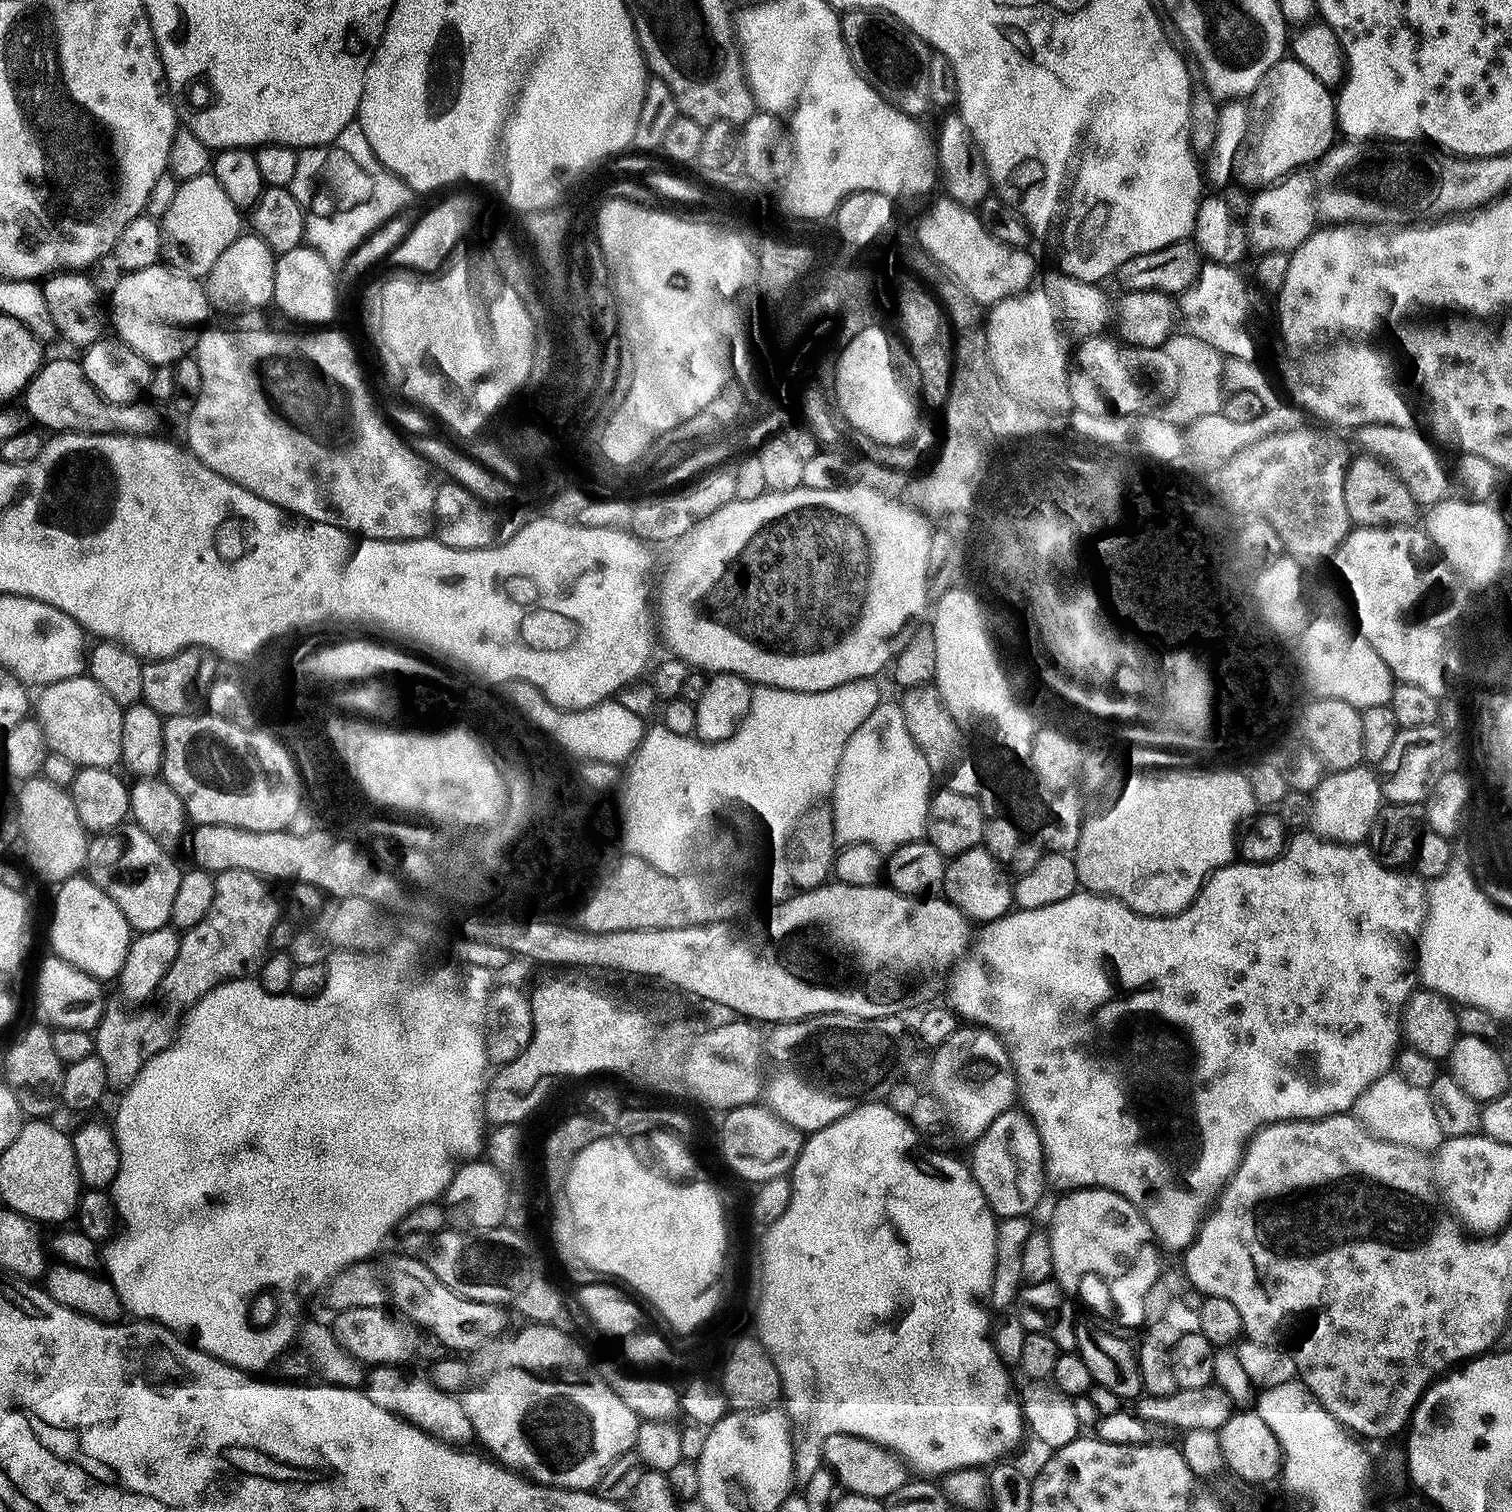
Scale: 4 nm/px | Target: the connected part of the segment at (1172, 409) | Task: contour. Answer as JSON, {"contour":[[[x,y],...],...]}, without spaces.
{"contour":[[[1184,334],[1175,339],[1173,356],[1180,368],[1179,385],[1167,399],[1163,407],[1166,422],[1174,422],[1184,428],[1200,417],[1218,413],[1223,409],[1224,391],[1224,356],[1203,335]]]}

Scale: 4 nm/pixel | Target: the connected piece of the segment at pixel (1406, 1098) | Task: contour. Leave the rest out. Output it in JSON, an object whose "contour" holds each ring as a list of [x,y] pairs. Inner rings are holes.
{"contour":[[[1395,1074],[1378,1078],[1378,1082],[1371,1084],[1356,1099],[1354,1115],[1360,1125],[1379,1140],[1415,1148],[1421,1154],[1431,1153],[1439,1148],[1441,1140],[1445,1139],[1442,1130],[1438,1130],[1434,1106],[1430,1106],[1428,1093],[1402,1082],[1402,1078]]]}

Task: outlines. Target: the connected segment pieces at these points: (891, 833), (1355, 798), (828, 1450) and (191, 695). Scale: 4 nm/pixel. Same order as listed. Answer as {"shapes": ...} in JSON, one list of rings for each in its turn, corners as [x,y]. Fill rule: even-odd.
{"shapes":[[[[880,703],[874,714],[870,714],[870,718],[866,718],[866,722],[862,722],[862,726],[854,730],[854,734],[850,734],[836,767],[836,780],[830,793],[830,807],[837,841],[841,845],[869,844],[885,854],[891,854],[903,844],[923,840],[926,806],[933,791],[932,771],[930,766],[926,766],[926,758],[922,758],[922,750],[918,750],[914,738],[910,738],[910,730],[906,730],[906,720],[902,718],[899,703]]],[[[1371,767],[1328,772],[1310,793],[1306,824],[1312,835],[1322,840],[1333,840],[1335,844],[1364,844],[1381,807],[1380,781]]],[[[830,1434],[823,1437],[824,1460],[827,1469],[836,1478],[837,1484],[845,1493],[865,1496],[884,1502],[904,1491],[910,1480],[910,1469],[895,1452],[880,1444],[854,1434]],[[888,1496],[888,1497],[887,1497]]],[[[187,648],[165,660],[150,660],[142,670],[142,700],[159,716],[186,716],[205,703],[208,688],[217,680],[218,660],[207,648]]]]}

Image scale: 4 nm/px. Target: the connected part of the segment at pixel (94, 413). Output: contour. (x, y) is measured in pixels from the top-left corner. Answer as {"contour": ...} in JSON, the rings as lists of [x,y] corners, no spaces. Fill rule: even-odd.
{"contour":[[[64,356],[61,360],[51,360],[49,359],[41,364],[38,374],[22,393],[23,411],[31,419],[33,416],[41,424],[41,426],[39,425],[41,429],[53,428],[51,431],[56,434],[62,432],[93,432],[99,436],[111,436],[113,434],[118,436],[155,436],[161,431],[160,412],[156,409],[159,407],[155,403],[115,404],[110,402],[106,398],[102,398],[102,394],[98,394],[98,390],[94,390],[94,386],[90,386],[90,382],[84,373],[83,363],[79,359],[71,360],[70,357]]]}

